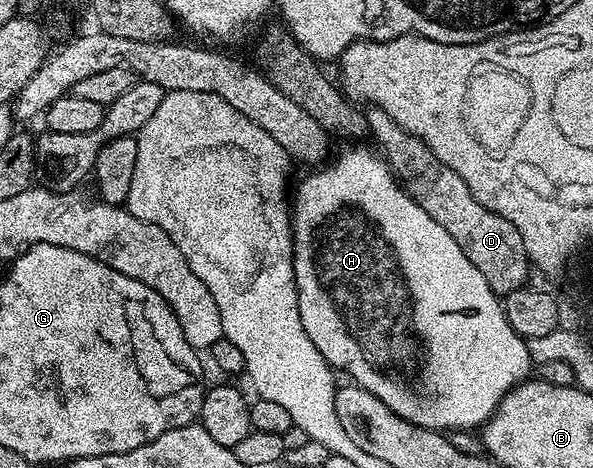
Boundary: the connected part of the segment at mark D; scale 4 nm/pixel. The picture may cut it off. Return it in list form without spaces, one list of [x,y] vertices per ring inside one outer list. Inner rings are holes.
[[[370,106],[365,111],[367,125],[371,132],[372,138],[377,138],[376,146],[386,163],[389,164],[394,176],[399,180],[402,187],[409,196],[431,217],[434,221],[439,221],[447,233],[467,253],[471,265],[487,277],[487,285],[490,291],[494,291],[498,297],[510,295],[513,291],[520,291],[526,286],[525,278],[531,272],[529,254],[525,252],[523,237],[519,237],[519,229],[507,221],[507,217],[499,217],[491,209],[479,205],[467,189],[467,181],[455,173],[455,169],[443,165],[435,153],[419,137],[407,133],[383,109]]]

